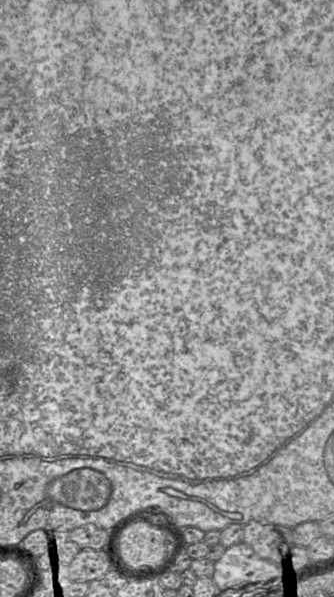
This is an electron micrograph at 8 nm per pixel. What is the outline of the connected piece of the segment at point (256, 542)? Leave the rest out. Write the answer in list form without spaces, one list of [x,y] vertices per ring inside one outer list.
[[[250,521],[243,526],[243,543],[249,545],[261,558],[274,564],[280,564],[296,547],[294,530],[281,525],[262,524]]]

